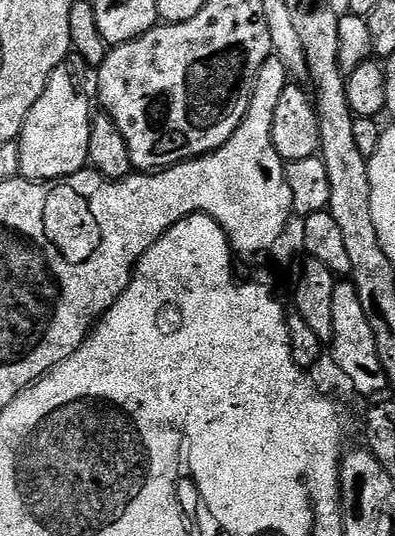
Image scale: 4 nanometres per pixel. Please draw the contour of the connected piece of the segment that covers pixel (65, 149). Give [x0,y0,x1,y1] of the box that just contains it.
[16,55,93,182]

